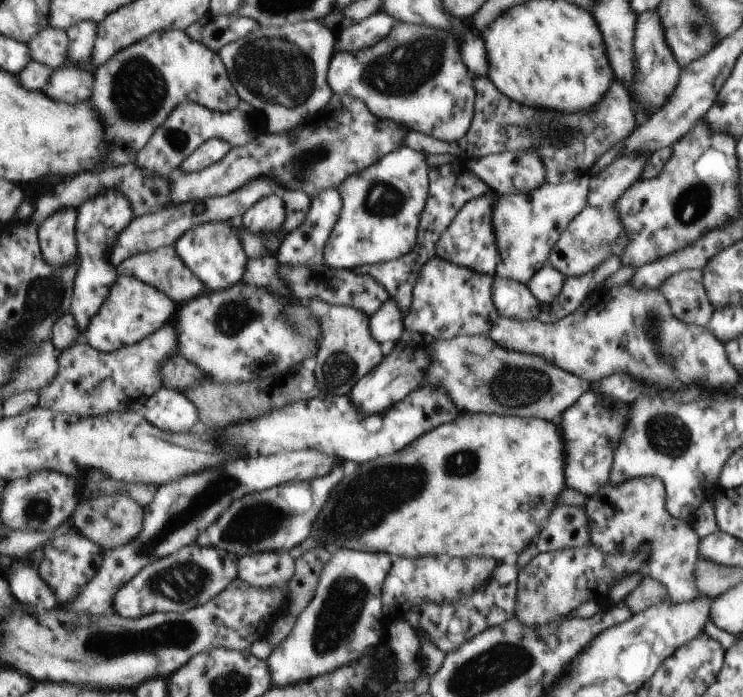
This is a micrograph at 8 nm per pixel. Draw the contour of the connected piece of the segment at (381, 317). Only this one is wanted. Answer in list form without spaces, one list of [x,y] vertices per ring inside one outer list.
[[[388,299],[380,310],[370,317],[371,335],[376,342],[397,342],[406,334],[402,310],[394,300]]]

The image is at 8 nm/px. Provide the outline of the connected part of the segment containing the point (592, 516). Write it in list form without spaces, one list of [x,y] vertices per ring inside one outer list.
[[[634,477],[618,486],[612,486],[610,481],[594,496],[588,497],[582,506],[588,522],[590,522],[590,544],[600,548],[606,554],[622,556],[622,554],[648,554],[648,569],[646,574],[667,587],[669,600],[688,604],[699,594],[696,586],[696,564],[700,559],[699,545],[701,540],[690,521],[674,518],[667,511],[667,491],[663,479],[656,477]]]

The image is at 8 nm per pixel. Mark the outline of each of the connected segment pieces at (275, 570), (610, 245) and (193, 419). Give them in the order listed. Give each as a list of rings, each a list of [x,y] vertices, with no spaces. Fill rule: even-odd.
[[[262,552],[241,557],[239,578],[260,588],[286,586],[296,576],[296,560],[290,552]]]
[[[615,205],[602,208],[588,206],[560,236],[562,238],[552,250],[548,263],[554,266],[566,279],[580,278],[590,274],[594,268],[598,268],[602,262],[606,262],[606,258],[610,254],[621,257],[624,246],[628,244],[628,234],[624,232],[624,226],[622,226],[622,220],[620,220],[620,214],[618,214]]]
[[[166,387],[150,398],[146,410],[152,424],[172,433],[190,432],[200,418],[198,406],[186,393]]]

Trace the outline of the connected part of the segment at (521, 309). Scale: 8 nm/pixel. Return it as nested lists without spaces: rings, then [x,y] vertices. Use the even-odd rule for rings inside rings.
[[[500,277],[492,284],[492,302],[500,317],[520,320],[536,318],[542,305],[526,284]]]

